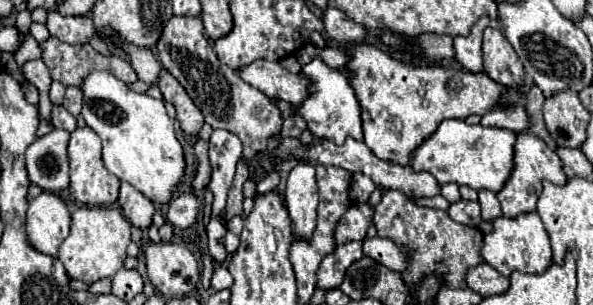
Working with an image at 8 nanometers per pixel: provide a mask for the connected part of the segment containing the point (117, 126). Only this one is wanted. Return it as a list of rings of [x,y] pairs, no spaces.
[[[90,73],[82,85],[82,117],[102,139],[102,157],[106,169],[120,181],[128,181],[152,203],[168,203],[172,191],[184,177],[184,151],[174,133],[174,123],[164,109],[162,99],[134,93],[112,73]]]

